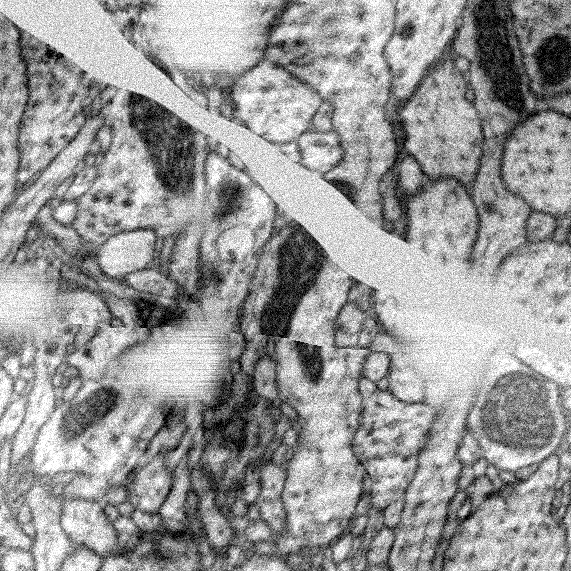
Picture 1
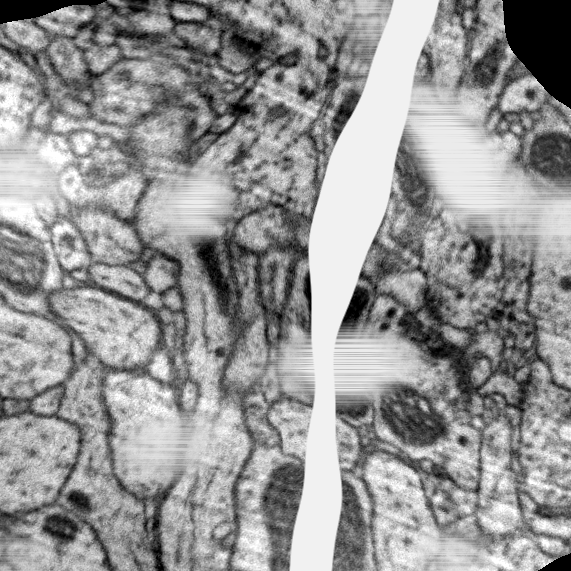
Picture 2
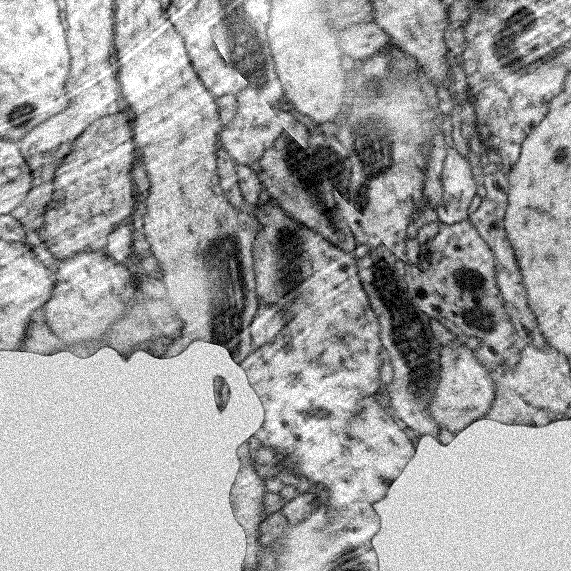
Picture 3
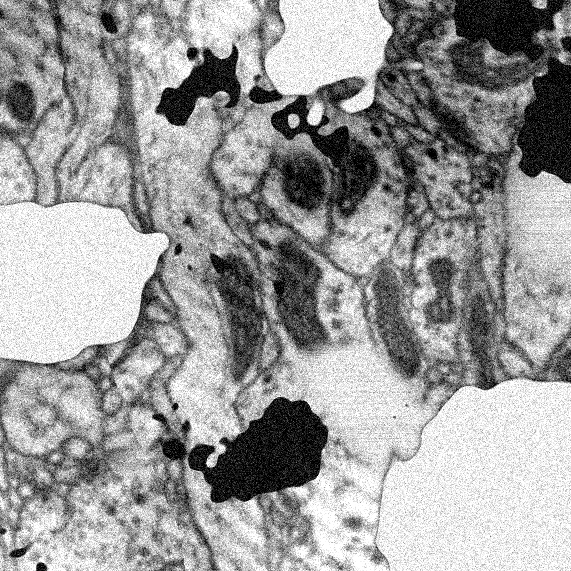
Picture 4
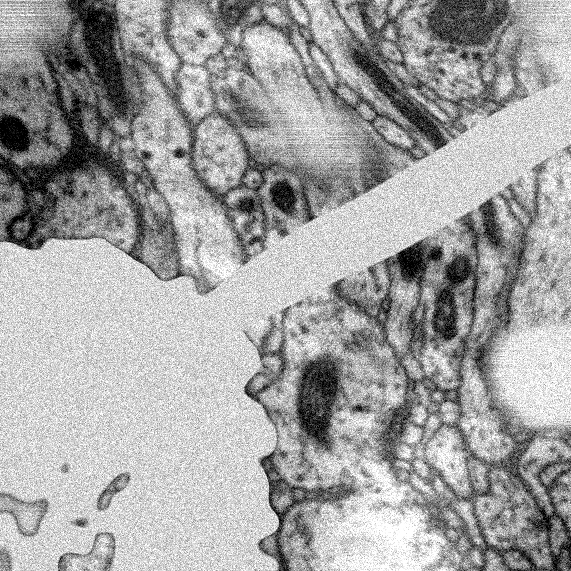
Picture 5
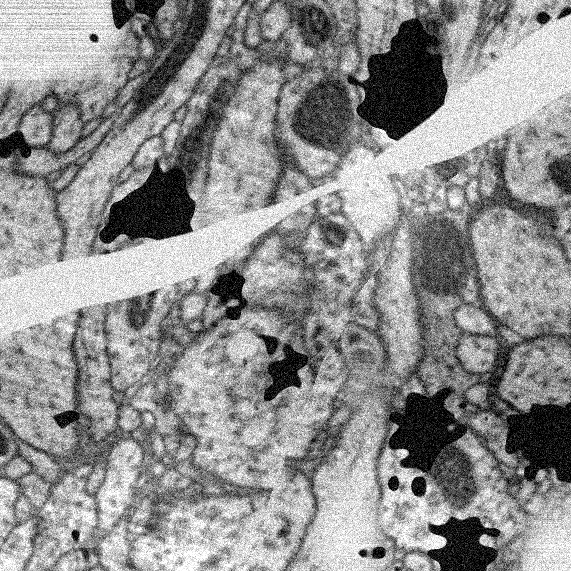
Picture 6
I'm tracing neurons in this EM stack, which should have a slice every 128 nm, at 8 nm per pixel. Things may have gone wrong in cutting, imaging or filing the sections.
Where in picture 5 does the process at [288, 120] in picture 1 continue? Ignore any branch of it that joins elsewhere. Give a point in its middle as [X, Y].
[219, 156]

